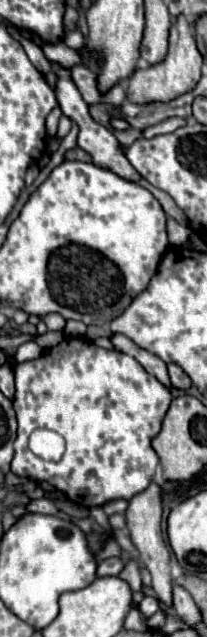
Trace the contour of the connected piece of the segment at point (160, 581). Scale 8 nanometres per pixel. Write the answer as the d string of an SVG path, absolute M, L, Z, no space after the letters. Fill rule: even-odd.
M152 482L142 494L134 496L130 500L130 506L126 510L126 526L130 530L130 538L134 542L134 546L138 548L140 552L140 560L142 564L150 570L152 574L152 588L156 592L156 596L162 600L164 606L170 606L172 604L172 574L170 574L170 552L164 544L164 538L162 538L162 530L160 530L160 522L162 522L162 504L160 504L160 498L162 498L162 490L156 482Z

